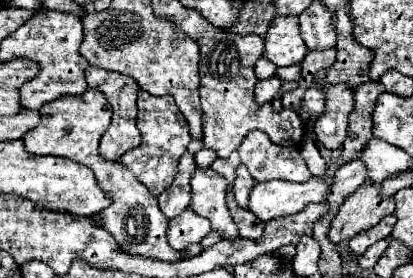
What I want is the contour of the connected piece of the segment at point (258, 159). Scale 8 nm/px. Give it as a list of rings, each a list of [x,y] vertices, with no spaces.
[[[262,131],[248,135],[238,147],[238,153],[256,181],[282,179],[304,183],[312,177],[298,147],[278,147]]]

